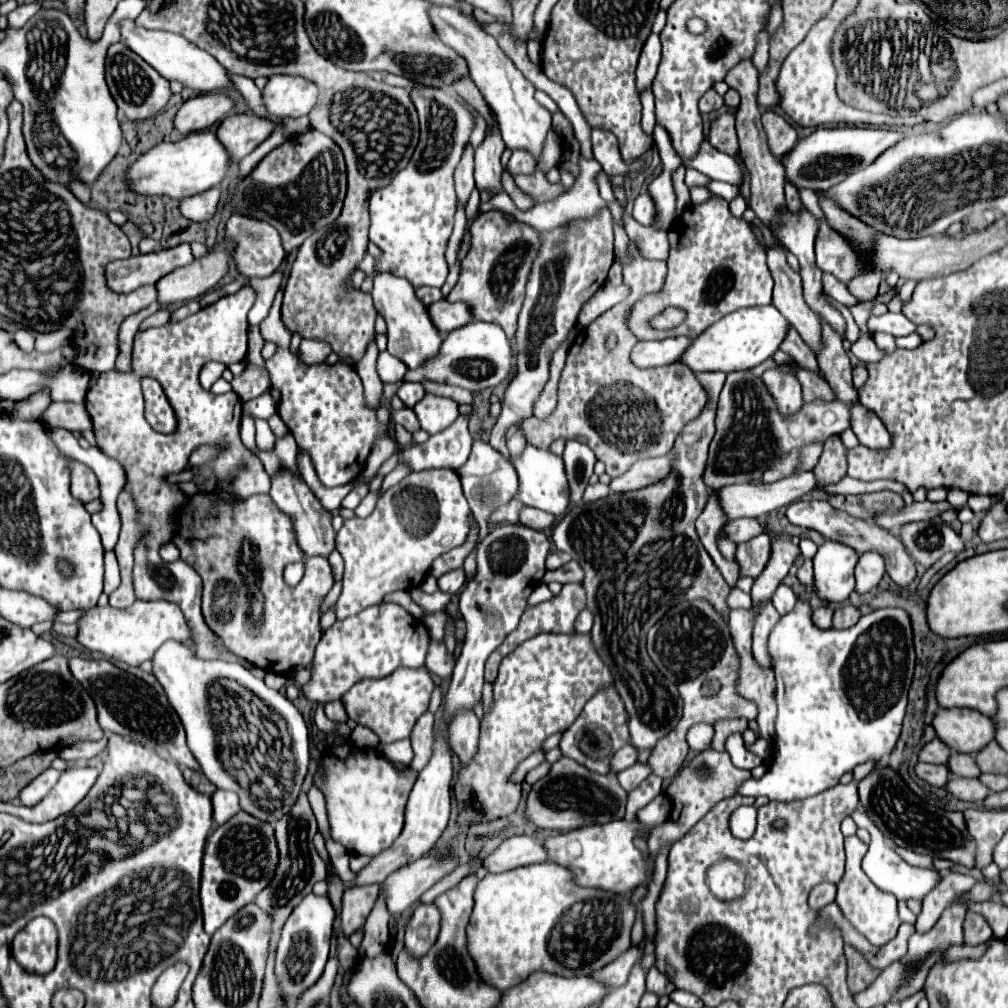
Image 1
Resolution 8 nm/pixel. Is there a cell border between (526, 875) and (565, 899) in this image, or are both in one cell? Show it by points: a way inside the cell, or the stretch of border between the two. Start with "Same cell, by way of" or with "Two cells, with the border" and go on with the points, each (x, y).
Same cell, by way of (548, 883)

